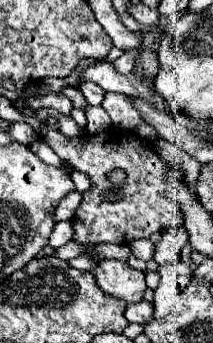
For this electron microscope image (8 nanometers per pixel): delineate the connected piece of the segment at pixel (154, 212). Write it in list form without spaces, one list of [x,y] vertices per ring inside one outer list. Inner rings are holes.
[[[115,126],[107,128],[99,134],[81,134],[77,138],[67,138],[61,132],[47,128],[49,138],[47,144],[53,152],[69,162],[75,170],[87,172],[91,176],[91,190],[83,194],[83,202],[73,216],[75,236],[73,240],[81,244],[99,244],[99,242],[115,242],[127,244],[137,238],[149,238],[155,232],[183,226],[181,210],[175,202],[167,200],[165,194],[165,162],[155,154],[155,148],[147,140],[139,140],[137,136],[127,134],[125,130],[117,130]],[[113,168],[121,168],[127,172],[125,188],[115,188],[109,184],[105,174]]]

